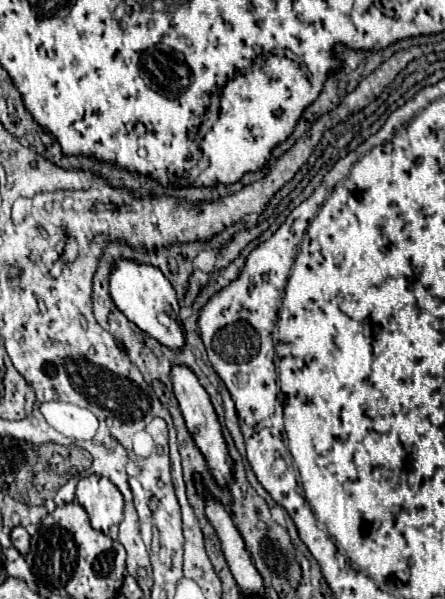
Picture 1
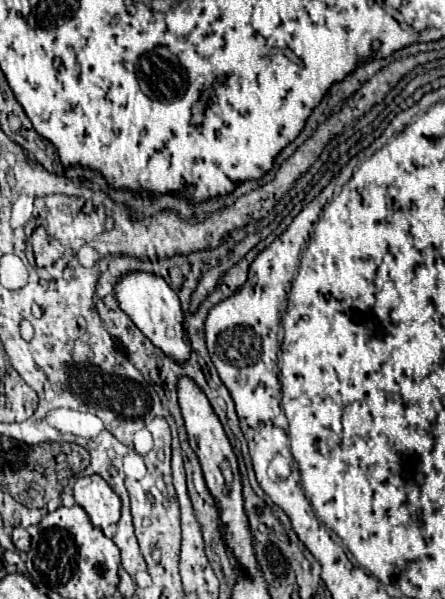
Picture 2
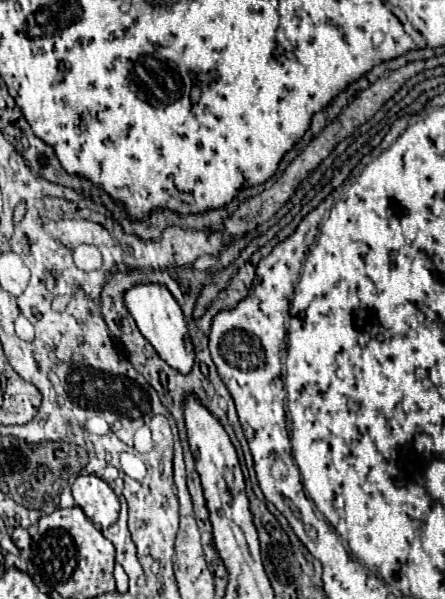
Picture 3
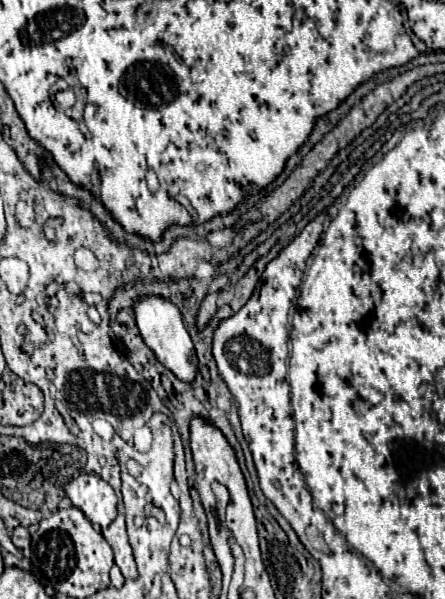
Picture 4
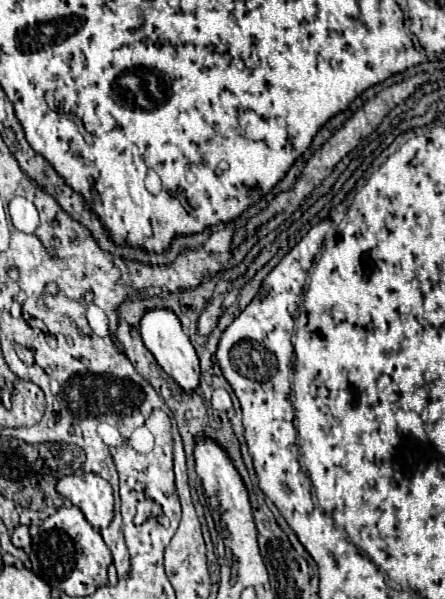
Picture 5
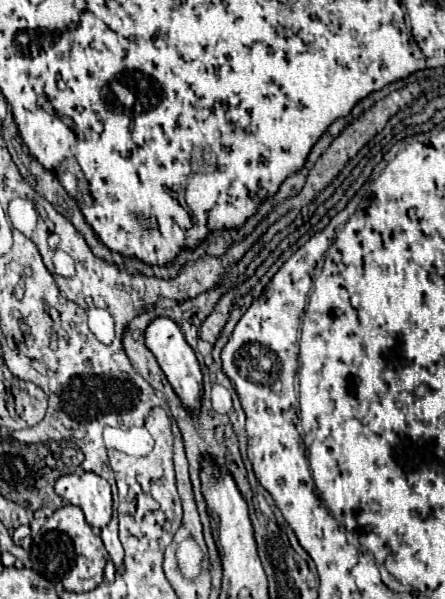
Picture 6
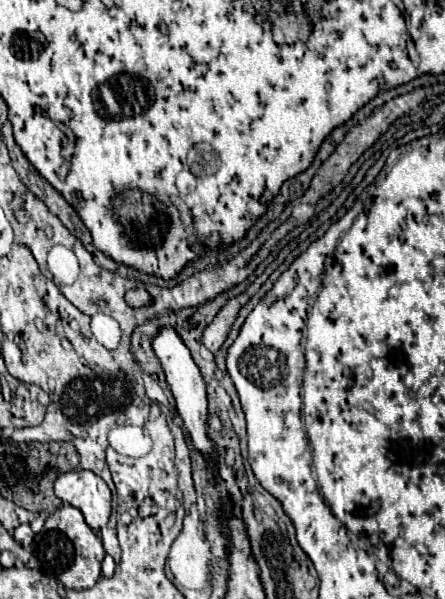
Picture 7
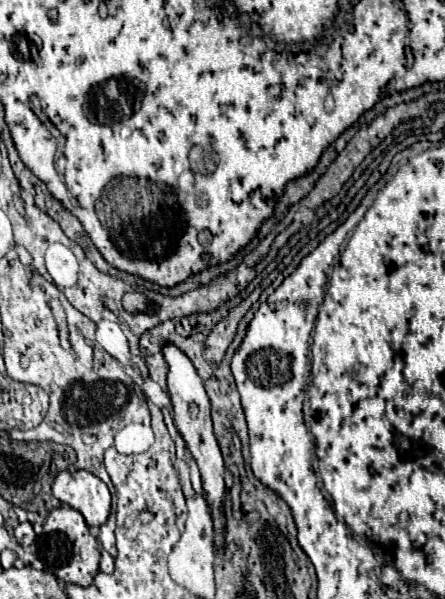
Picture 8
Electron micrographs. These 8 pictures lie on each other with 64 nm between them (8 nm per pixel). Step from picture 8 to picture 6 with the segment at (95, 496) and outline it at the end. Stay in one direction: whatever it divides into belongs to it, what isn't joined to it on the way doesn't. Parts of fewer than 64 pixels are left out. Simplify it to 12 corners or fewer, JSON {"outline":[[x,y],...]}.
{"outline":[[94,472],[58,478],[94,532],[112,518],[110,484]]}

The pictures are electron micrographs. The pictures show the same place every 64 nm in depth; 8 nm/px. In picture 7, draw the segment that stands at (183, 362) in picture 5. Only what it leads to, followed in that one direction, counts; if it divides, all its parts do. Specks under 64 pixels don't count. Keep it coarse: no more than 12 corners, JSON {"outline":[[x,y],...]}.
{"outline":[[172,326],[152,338],[178,416],[202,454],[206,434],[204,378]]}

